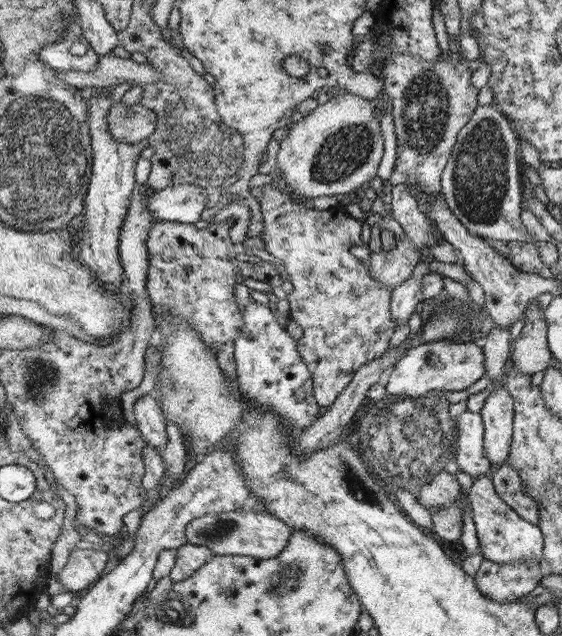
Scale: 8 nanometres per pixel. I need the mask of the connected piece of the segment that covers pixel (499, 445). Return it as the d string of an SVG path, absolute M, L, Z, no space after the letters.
M506 386L489 390L479 411L484 421L483 452L492 463L507 461L513 438L514 402Z

